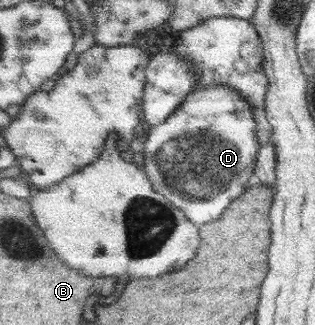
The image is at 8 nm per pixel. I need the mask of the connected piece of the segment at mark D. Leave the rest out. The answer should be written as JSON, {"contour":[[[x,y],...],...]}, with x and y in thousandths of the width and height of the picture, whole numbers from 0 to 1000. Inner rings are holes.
{"contour":[[[644,268],[606,286],[575,326],[524,372],[483,388],[457,422],[460,495],[454,517],[498,588],[543,615],[565,643],[619,686],[644,692],[695,674],[768,594],[810,563],[810,505],[825,465],[819,375],[803,354],[803,329],[771,292],[733,268]]]}

